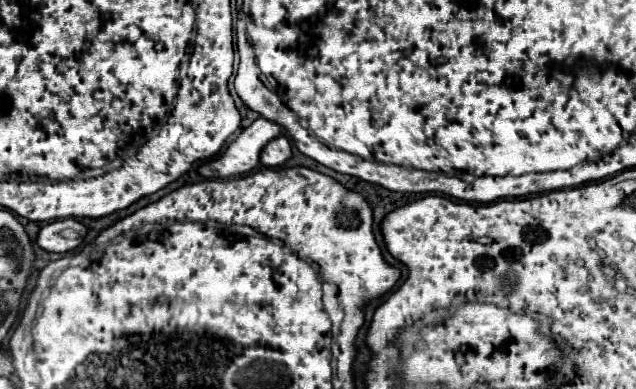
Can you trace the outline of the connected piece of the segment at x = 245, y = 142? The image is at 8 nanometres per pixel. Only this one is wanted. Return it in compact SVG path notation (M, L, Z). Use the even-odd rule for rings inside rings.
M258 118L252 126L238 134L238 138L226 148L224 154L220 154L220 158L200 164L198 174L204 178L230 178L248 174L260 166L260 150L264 144L280 134L284 134L284 130L278 124Z

